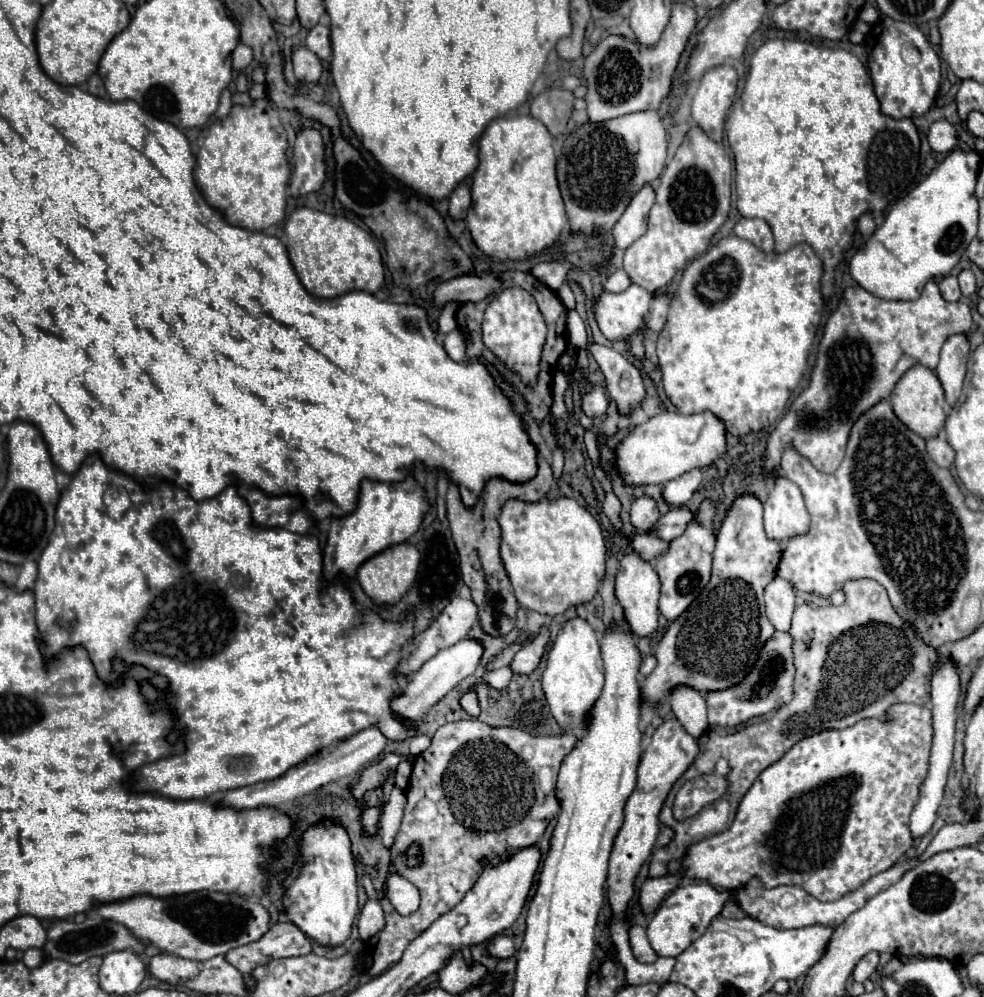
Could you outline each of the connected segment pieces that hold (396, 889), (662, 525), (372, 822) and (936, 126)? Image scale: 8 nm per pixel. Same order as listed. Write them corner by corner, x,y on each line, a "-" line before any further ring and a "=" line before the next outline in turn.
392,872
388,878
388,898
402,916
416,912
416,908
420,906
420,892
416,892
416,886
396,872
=
672,508
668,510
664,516
660,516
658,524
656,524
656,534
658,538
664,538
664,540
674,540
676,536
682,536
684,534
684,528
692,522
692,516
694,512
690,512
688,508
=
360,804
360,806
362,806
362,824
364,824
366,832
372,834
376,830
376,822
380,818
380,810
378,808
366,808
364,804
=
940,120
940,122
934,122
930,126
930,132
928,132
928,142
930,142
930,148
934,152
950,152
954,146
956,146
956,130
950,122
946,120

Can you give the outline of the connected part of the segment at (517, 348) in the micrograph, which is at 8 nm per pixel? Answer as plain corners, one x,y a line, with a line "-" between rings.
520,288
502,290
486,308
482,322
484,344
508,366
514,368
526,384
534,384
540,370
540,352
546,340
546,324
536,306
536,300

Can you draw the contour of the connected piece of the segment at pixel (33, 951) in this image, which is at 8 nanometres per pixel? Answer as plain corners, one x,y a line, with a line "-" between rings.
30,948
30,950
24,952
24,960
22,960
22,962
24,962
28,968
36,968
36,966
42,964
42,960
44,960
42,950
38,950
38,948

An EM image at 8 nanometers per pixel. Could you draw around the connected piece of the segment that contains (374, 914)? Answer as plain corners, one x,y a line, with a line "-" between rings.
368,900
358,917
358,933
363,941
369,940
384,928
384,912
378,900

